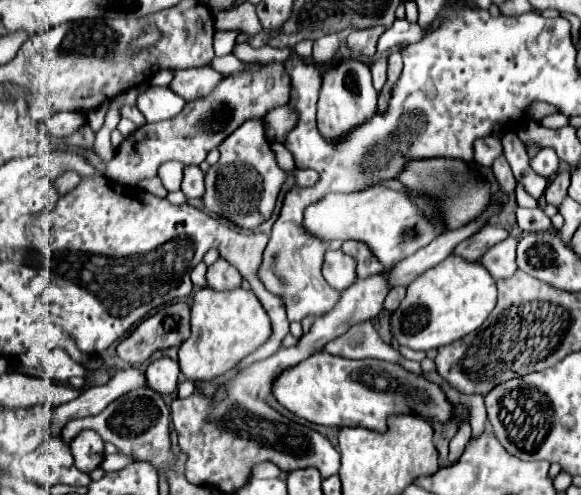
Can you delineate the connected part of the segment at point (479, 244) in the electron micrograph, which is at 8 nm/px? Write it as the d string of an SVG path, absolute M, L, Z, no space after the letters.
M484 226L480 232L470 236L468 240L460 242L454 250L452 256L460 256L466 262L476 262L478 256L482 256L488 250L488 240L504 240L508 236L506 230L496 228L496 226Z

